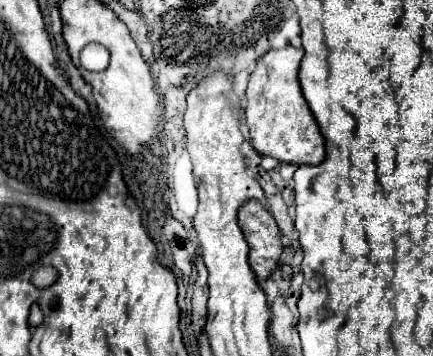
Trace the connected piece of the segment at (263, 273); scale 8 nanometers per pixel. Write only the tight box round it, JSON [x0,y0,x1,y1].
[238,201,282,281]

